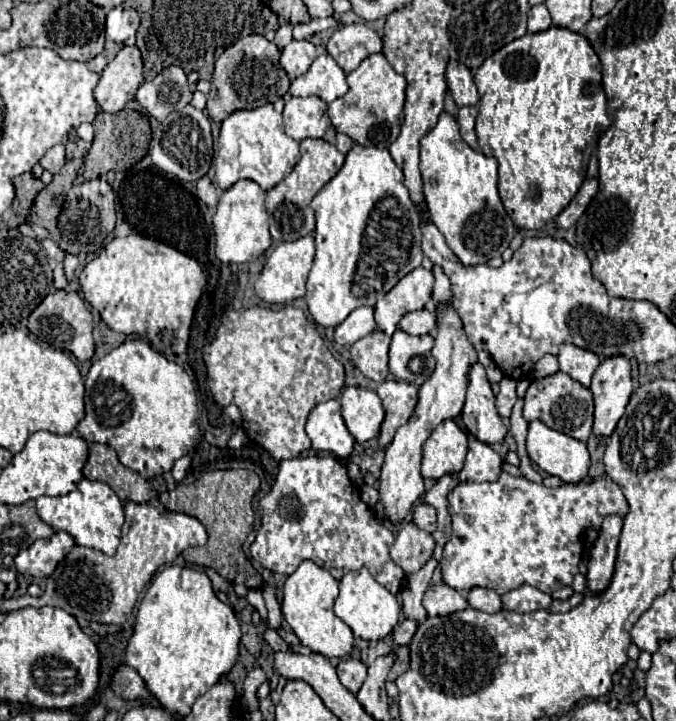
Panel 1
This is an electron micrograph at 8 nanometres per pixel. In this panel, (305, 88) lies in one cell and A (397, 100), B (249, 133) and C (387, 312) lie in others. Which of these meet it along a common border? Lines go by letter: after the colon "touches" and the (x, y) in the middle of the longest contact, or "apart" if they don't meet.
A: touches (344, 94)
B: apart
C: apart

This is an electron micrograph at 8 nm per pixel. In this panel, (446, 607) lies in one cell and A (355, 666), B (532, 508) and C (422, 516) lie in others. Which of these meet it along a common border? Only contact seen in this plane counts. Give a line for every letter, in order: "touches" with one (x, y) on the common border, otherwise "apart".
A: apart
B: touches (451, 586)
C: apart

